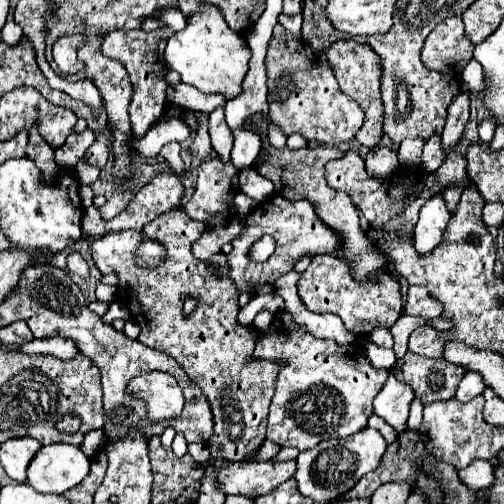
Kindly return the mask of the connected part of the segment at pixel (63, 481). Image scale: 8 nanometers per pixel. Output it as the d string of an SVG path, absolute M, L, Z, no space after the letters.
M57 442L41 446L27 466L27 482L43 494L63 494L89 474L89 458L79 446Z

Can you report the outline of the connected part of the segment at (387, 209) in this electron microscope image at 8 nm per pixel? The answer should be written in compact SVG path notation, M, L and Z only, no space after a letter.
M347 150L343 154L343 158L337 158L333 162L327 162L325 166L325 180L331 188L335 190L343 190L351 196L353 204L365 214L365 218L369 220L371 226L379 226L379 224L385 224L389 222L393 216L397 216L399 212L403 212L403 204L397 204L389 198L387 190L389 190L389 180L377 180L377 178L371 178L365 170L365 162L363 158L355 152L355 150Z

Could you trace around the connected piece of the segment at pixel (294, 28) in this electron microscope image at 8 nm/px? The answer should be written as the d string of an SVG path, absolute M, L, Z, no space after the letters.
M281 14L279 24L283 24L287 28L287 32L293 34L293 38L301 38L301 16L299 14L295 14L295 16Z

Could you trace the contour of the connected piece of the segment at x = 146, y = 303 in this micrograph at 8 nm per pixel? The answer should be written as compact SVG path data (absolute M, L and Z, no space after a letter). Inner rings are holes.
M181 208L169 210L167 214L161 214L159 218L151 220L143 228L143 234L147 238L159 240L167 248L167 262L155 270L141 268L135 264L135 252L137 252L137 244L139 244L139 232L135 232L135 230L111 232L111 234L99 238L97 242L93 242L91 250L93 250L93 260L95 260L97 268L101 270L101 274L117 274L117 278L119 278L117 300L121 300L129 308L131 320L141 328L141 334L137 340L149 348L155 348L155 350L165 352L171 358L175 358L179 362L179 366L187 372L187 376L201 388L201 392L209 400L209 406L213 412L213 422L215 422L215 432L209 440L211 456L237 462L237 460L251 458L265 440L269 402L273 398L277 374L275 374L275 366L271 362L255 360L255 356L253 356L255 328L243 326L237 320L239 290L229 276L227 254L217 252L209 260L197 260L193 256L191 246L195 240L201 238L203 230L207 230L207 226L203 222L189 218L187 212ZM185 298L195 298L195 302L197 302L197 308L191 312L191 316L183 316Z

